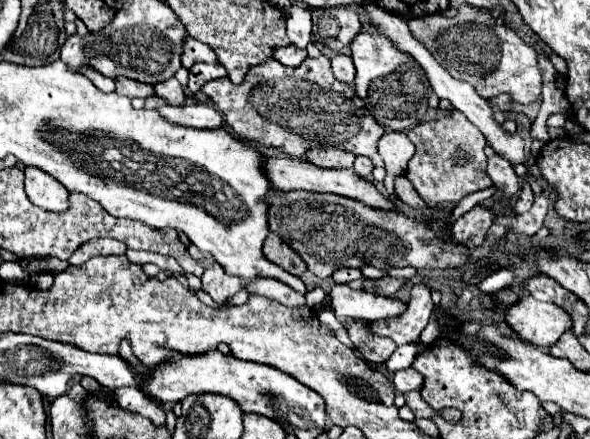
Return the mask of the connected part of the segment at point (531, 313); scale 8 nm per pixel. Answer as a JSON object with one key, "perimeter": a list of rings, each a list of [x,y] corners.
{"perimeter":[[[531,294],[521,296],[515,304],[503,310],[505,322],[525,342],[539,348],[551,348],[563,330],[571,328],[571,316],[549,302],[539,302]]]}

